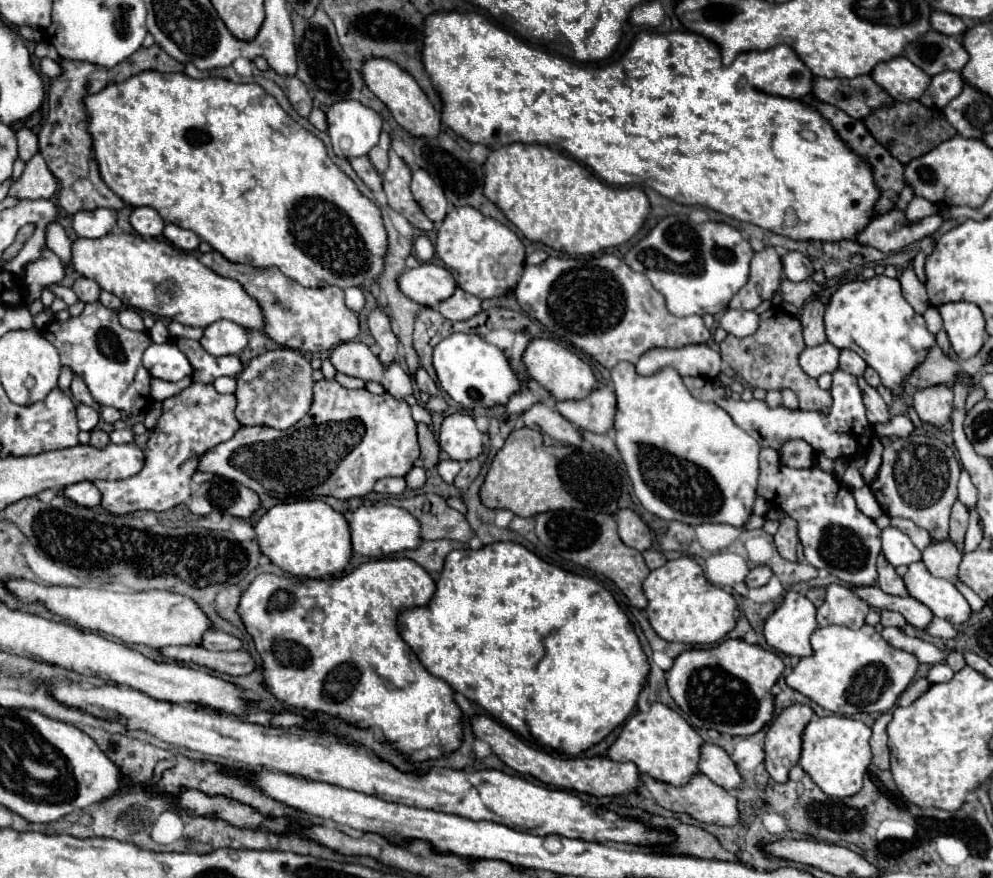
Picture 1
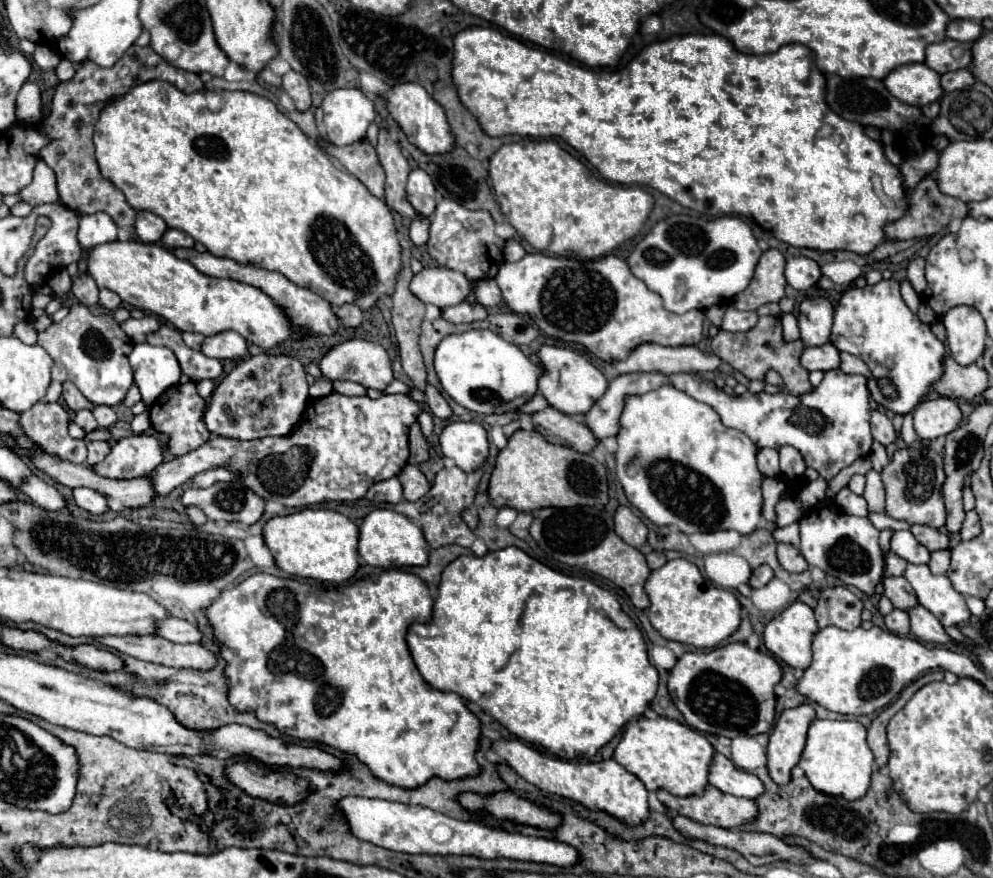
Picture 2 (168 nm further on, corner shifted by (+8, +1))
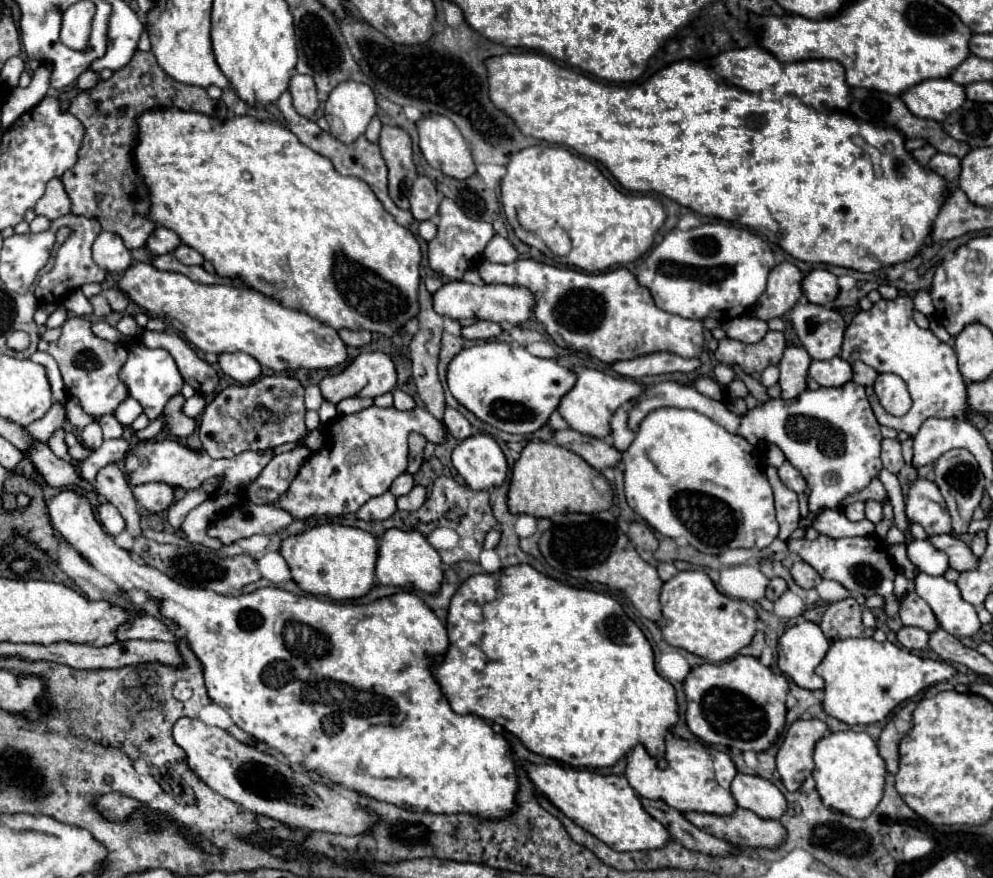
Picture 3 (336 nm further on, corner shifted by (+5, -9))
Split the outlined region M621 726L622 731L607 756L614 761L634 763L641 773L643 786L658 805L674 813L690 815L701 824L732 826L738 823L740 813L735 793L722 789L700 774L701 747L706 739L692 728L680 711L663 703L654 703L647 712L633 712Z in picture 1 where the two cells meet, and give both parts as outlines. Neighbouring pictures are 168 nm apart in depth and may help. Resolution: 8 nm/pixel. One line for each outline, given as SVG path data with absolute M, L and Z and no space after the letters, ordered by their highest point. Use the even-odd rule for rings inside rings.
M654 703L647 712L633 712L621 726L622 731L608 750L610 759L632 762L641 775L674 787L684 787L692 777L700 774L701 747L706 739L692 728L680 711L670 709L663 703Z
M698 774L692 777L691 781L684 787L674 787L669 783L655 781L652 777L641 775L643 786L653 795L656 803L664 809L668 809L674 813L685 813L691 818L696 819L701 824L713 824L717 826L732 826L736 825L740 819L738 810L738 800L735 793L722 789L706 775Z

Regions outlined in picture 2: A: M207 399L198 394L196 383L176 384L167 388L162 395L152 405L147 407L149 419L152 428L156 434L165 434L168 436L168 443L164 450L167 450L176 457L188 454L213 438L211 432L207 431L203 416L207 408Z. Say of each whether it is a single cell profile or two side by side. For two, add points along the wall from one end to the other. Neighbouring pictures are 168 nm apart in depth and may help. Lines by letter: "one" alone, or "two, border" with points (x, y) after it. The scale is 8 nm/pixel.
A: one

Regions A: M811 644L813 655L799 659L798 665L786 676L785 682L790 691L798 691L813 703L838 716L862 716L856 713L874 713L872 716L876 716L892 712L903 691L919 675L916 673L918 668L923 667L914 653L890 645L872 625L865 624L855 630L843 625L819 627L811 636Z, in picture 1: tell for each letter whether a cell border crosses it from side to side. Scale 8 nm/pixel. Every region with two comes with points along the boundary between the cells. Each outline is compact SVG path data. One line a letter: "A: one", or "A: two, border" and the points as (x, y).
A: one

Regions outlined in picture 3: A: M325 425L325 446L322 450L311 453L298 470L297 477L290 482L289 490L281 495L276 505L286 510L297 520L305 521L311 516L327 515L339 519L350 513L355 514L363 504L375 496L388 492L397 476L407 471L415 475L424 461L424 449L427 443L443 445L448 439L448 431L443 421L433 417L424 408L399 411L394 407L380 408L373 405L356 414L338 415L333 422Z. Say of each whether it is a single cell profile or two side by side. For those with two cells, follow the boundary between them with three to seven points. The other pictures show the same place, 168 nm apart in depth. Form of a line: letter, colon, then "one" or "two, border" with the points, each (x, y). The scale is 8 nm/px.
A: two, border (428, 442), (417, 431), (412, 431), (408, 435), (407, 470)

